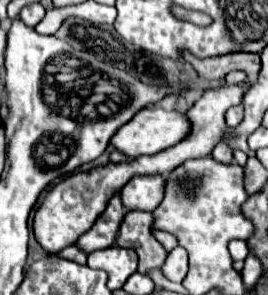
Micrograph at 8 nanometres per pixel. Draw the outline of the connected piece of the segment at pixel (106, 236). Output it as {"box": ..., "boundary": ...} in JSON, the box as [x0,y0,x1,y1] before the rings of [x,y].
{"box":[77,193,125,253],"boundary":[[[115,193],[109,203],[107,209],[99,215],[97,225],[91,227],[91,231],[87,231],[85,235],[81,235],[81,239],[77,241],[77,245],[85,251],[85,253],[93,253],[97,249],[107,249],[111,245],[115,245],[117,239],[117,231],[121,227],[121,219],[125,217],[125,207],[121,201],[121,195]]]}

